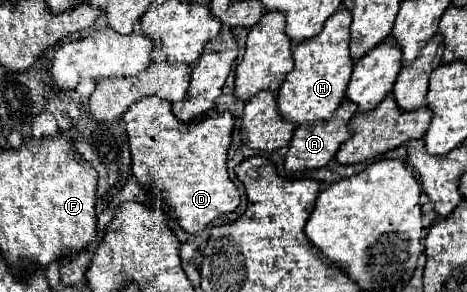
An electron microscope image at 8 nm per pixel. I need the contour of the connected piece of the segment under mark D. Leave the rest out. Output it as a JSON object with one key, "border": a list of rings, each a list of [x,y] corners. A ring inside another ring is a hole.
{"border":[[[146,97],[130,105],[122,121],[126,123],[136,179],[140,185],[152,179],[152,185],[162,193],[186,233],[202,233],[214,219],[236,211],[240,193],[230,181],[226,165],[234,127],[234,117],[228,111],[212,113],[194,123],[182,123],[172,115],[172,105],[166,99]]]}

